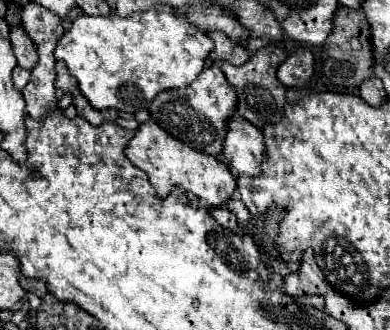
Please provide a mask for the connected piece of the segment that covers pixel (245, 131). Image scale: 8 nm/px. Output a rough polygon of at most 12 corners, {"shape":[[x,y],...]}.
{"shape":[[230,119],[222,155],[236,175],[260,175],[262,131]]}

